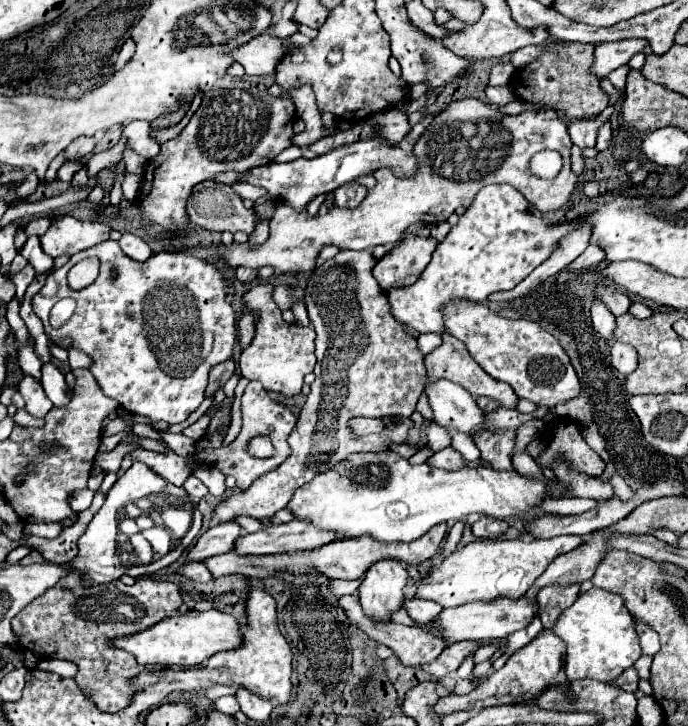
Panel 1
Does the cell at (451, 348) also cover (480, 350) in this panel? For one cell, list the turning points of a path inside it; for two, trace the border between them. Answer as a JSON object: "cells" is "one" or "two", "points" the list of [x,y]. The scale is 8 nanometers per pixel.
{"cells":"two","points":[[444,331],[447,331],[463,342],[471,358],[491,378],[511,386],[520,399]]}

